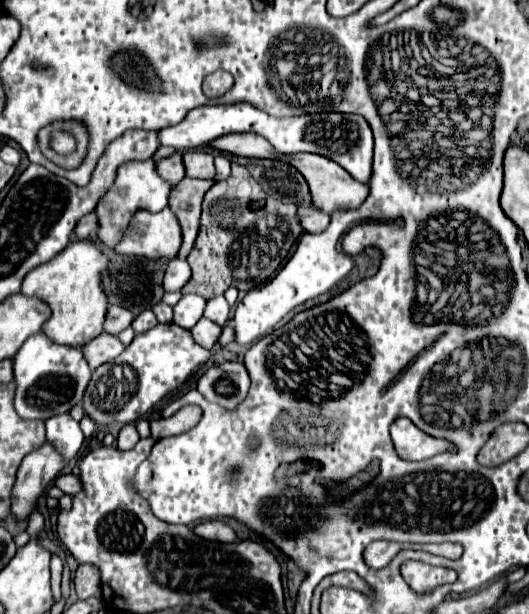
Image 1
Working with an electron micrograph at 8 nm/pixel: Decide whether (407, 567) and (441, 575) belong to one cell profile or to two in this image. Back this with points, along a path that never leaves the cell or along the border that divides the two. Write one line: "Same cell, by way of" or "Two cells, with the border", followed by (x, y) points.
Same cell, by way of (430, 580), (435, 571)

